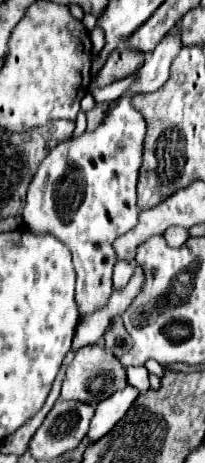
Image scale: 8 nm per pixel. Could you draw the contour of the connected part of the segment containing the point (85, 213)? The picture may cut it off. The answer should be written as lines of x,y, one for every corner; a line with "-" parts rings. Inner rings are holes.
181,28
169,30
163,40
157,44
157,48
147,56
145,64
139,70
139,78
129,88
127,94
121,96
117,108
111,110
111,114
105,118
105,122
91,134
83,134
79,138
69,138
61,142
57,148
49,152
49,156
39,164
29,190
27,190
27,202
23,210
25,226
35,234
53,234
57,240
61,240
73,254
73,266
77,272
77,288
75,288
75,300
79,306
81,318
93,314
95,310
101,310
111,292
113,292
113,266
117,262
117,256
113,252
113,240
127,230
131,230
137,224
139,208
135,204
135,184
137,184
137,172
141,166
141,154
143,154
143,138
145,138
145,120
143,116
129,104
129,98
137,92
153,92
165,84
169,78
169,66
173,58
183,48
181,42

